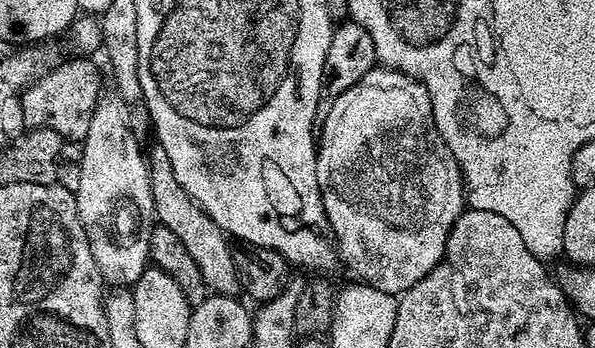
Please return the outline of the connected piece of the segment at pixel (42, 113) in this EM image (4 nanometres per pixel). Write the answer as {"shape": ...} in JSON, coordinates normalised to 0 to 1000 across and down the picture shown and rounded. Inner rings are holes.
{"shape":[[[133,161],[139,167],[119,167],[114,178],[101,175],[86,193],[77,213],[72,213],[61,236],[37,261],[39,287],[39,345],[47,365],[82,368],[96,379],[114,411],[138,411],[139,397],[150,379],[150,345],[163,310],[170,273],[175,267],[173,224],[166,216],[166,201],[151,178],[151,164]]]}

